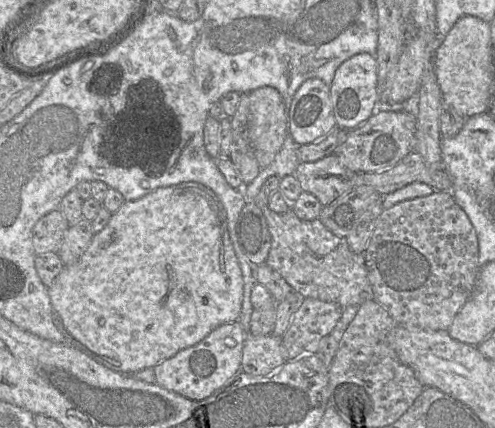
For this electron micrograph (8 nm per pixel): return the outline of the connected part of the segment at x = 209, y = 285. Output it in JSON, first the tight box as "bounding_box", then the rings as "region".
{"bounding_box":[48,182,243,375],"region":[[[188,182],[157,188],[140,199],[124,201],[118,211],[111,215],[104,229],[94,234],[81,258],[70,266],[64,266],[52,285],[48,287],[48,292],[55,325],[66,338],[68,345],[82,351],[113,371],[122,375],[132,375],[146,368],[154,368],[179,351],[196,345],[220,325],[238,321],[243,300],[243,276],[229,237],[226,216],[220,202],[203,185]]]}

